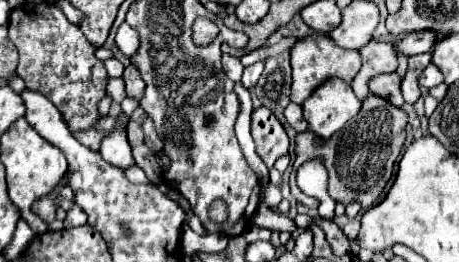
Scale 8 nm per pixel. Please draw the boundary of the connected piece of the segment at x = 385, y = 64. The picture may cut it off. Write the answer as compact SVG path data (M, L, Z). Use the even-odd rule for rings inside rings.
M371 40L367 46L361 48L361 58L363 58L363 68L353 78L351 84L359 100L369 95L368 84L371 78L397 70L397 54L393 54L393 46L389 42Z

